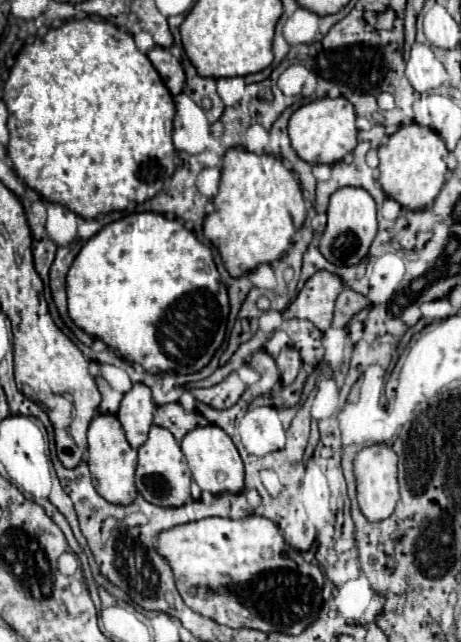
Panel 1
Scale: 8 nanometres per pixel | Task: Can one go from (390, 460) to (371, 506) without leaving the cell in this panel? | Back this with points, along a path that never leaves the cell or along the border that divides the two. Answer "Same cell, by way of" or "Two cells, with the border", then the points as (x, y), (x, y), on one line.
Same cell, by way of (379, 486)

